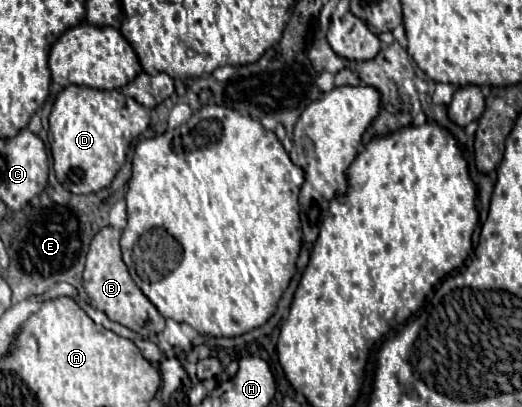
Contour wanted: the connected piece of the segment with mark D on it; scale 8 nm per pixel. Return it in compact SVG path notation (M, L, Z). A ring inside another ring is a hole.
M67 86L55 100L49 116L49 144L55 176L73 194L91 194L107 188L125 164L131 142L149 126L147 110L117 90Z

